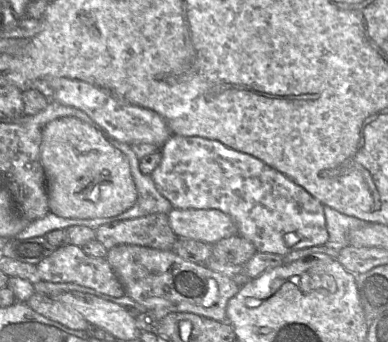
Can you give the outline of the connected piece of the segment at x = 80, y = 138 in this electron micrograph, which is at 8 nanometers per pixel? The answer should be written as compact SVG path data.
M60 117L43 127L41 163L46 177L50 212L62 218L116 216L131 208L137 189L126 156L95 125L77 117Z

